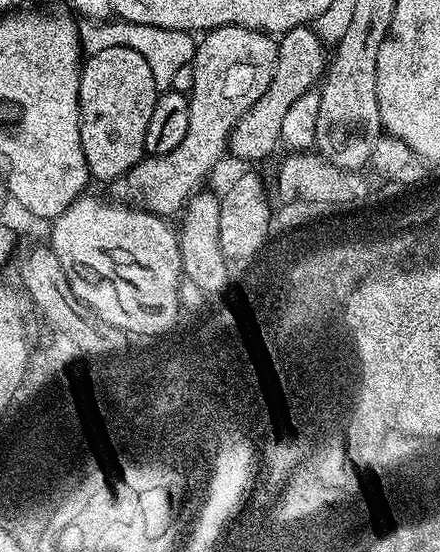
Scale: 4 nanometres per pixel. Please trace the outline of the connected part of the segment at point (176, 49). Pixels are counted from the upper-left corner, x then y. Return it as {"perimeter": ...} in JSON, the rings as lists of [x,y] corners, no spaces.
{"perimeter":[[[80,18],[77,21],[81,51],[88,56],[112,47],[134,48],[146,59],[154,75],[157,89],[169,89],[178,72],[191,63],[195,54],[196,40],[187,31],[155,28],[154,25],[140,25],[124,19],[111,18],[107,22]]]}

